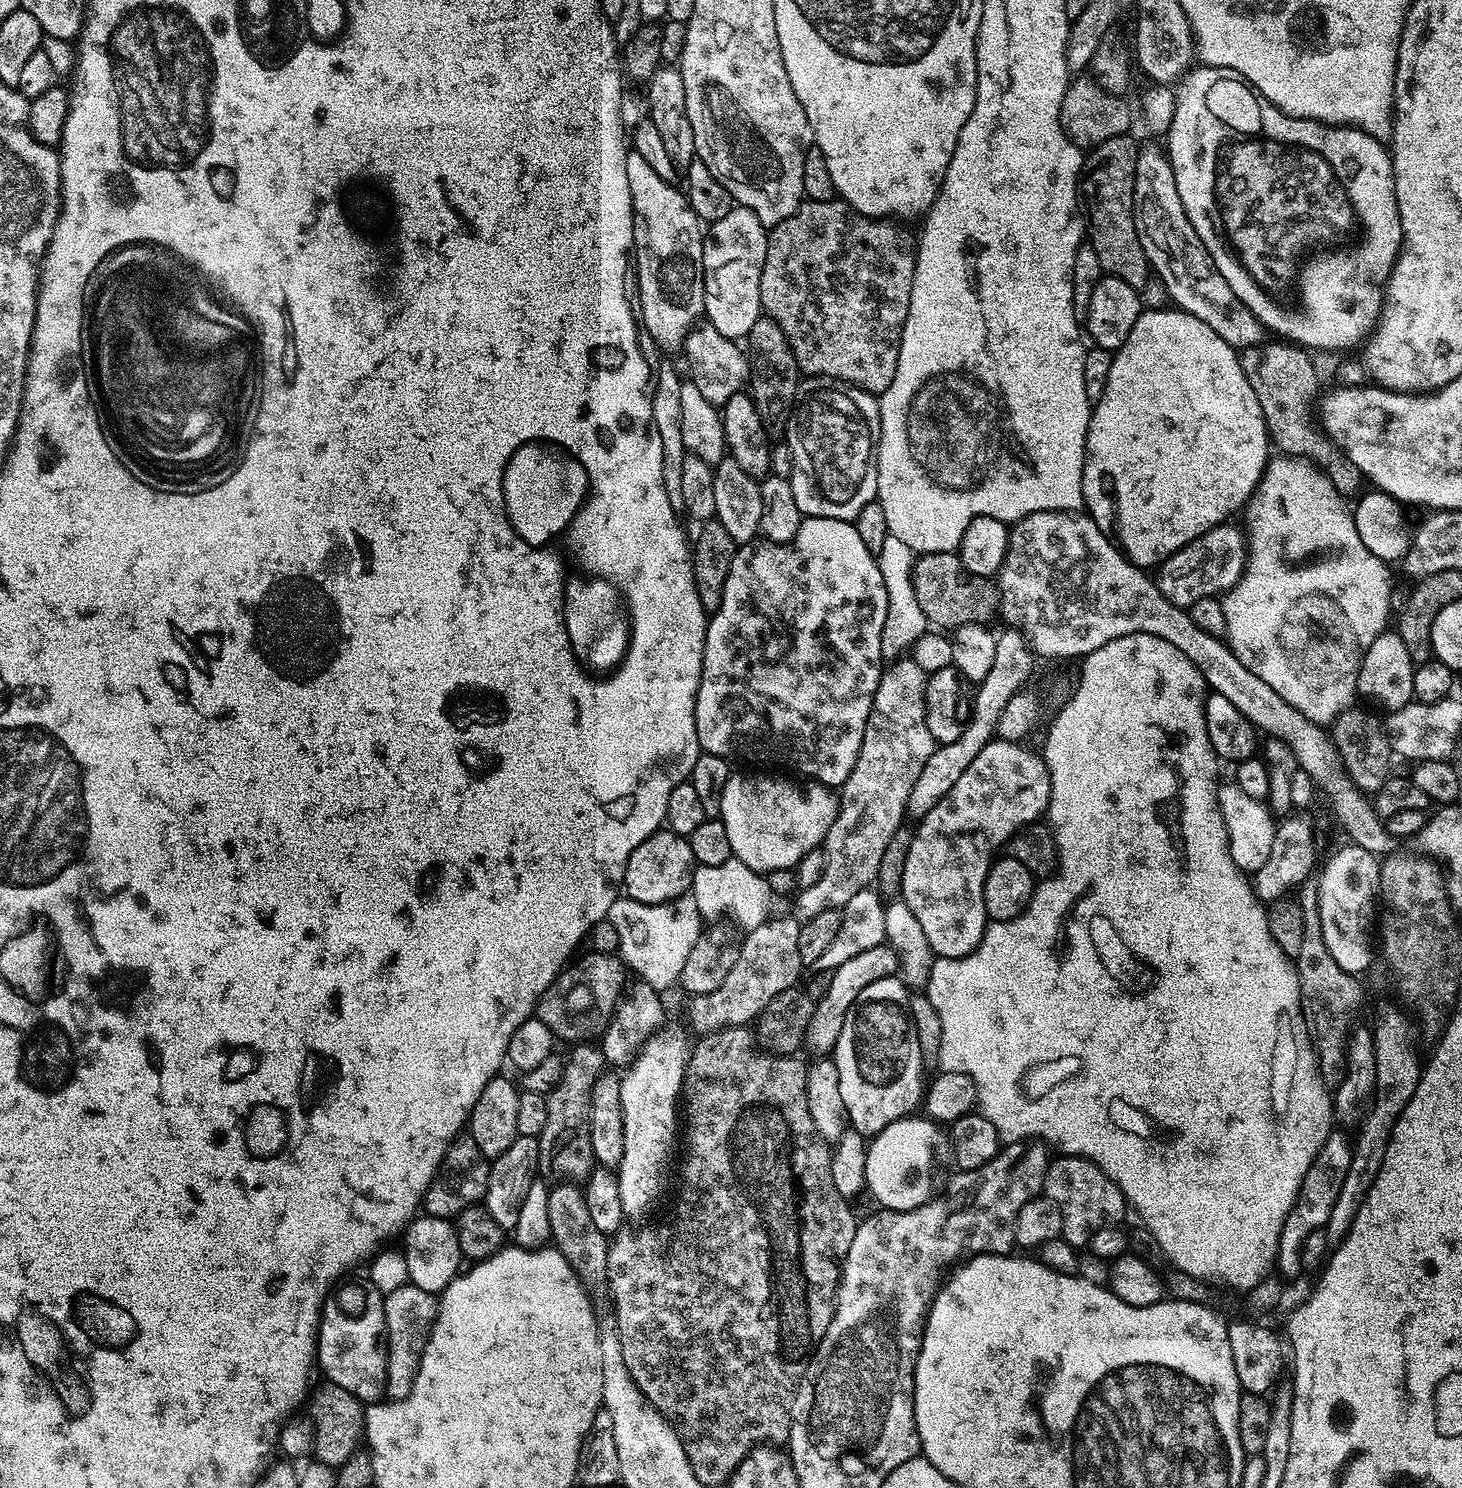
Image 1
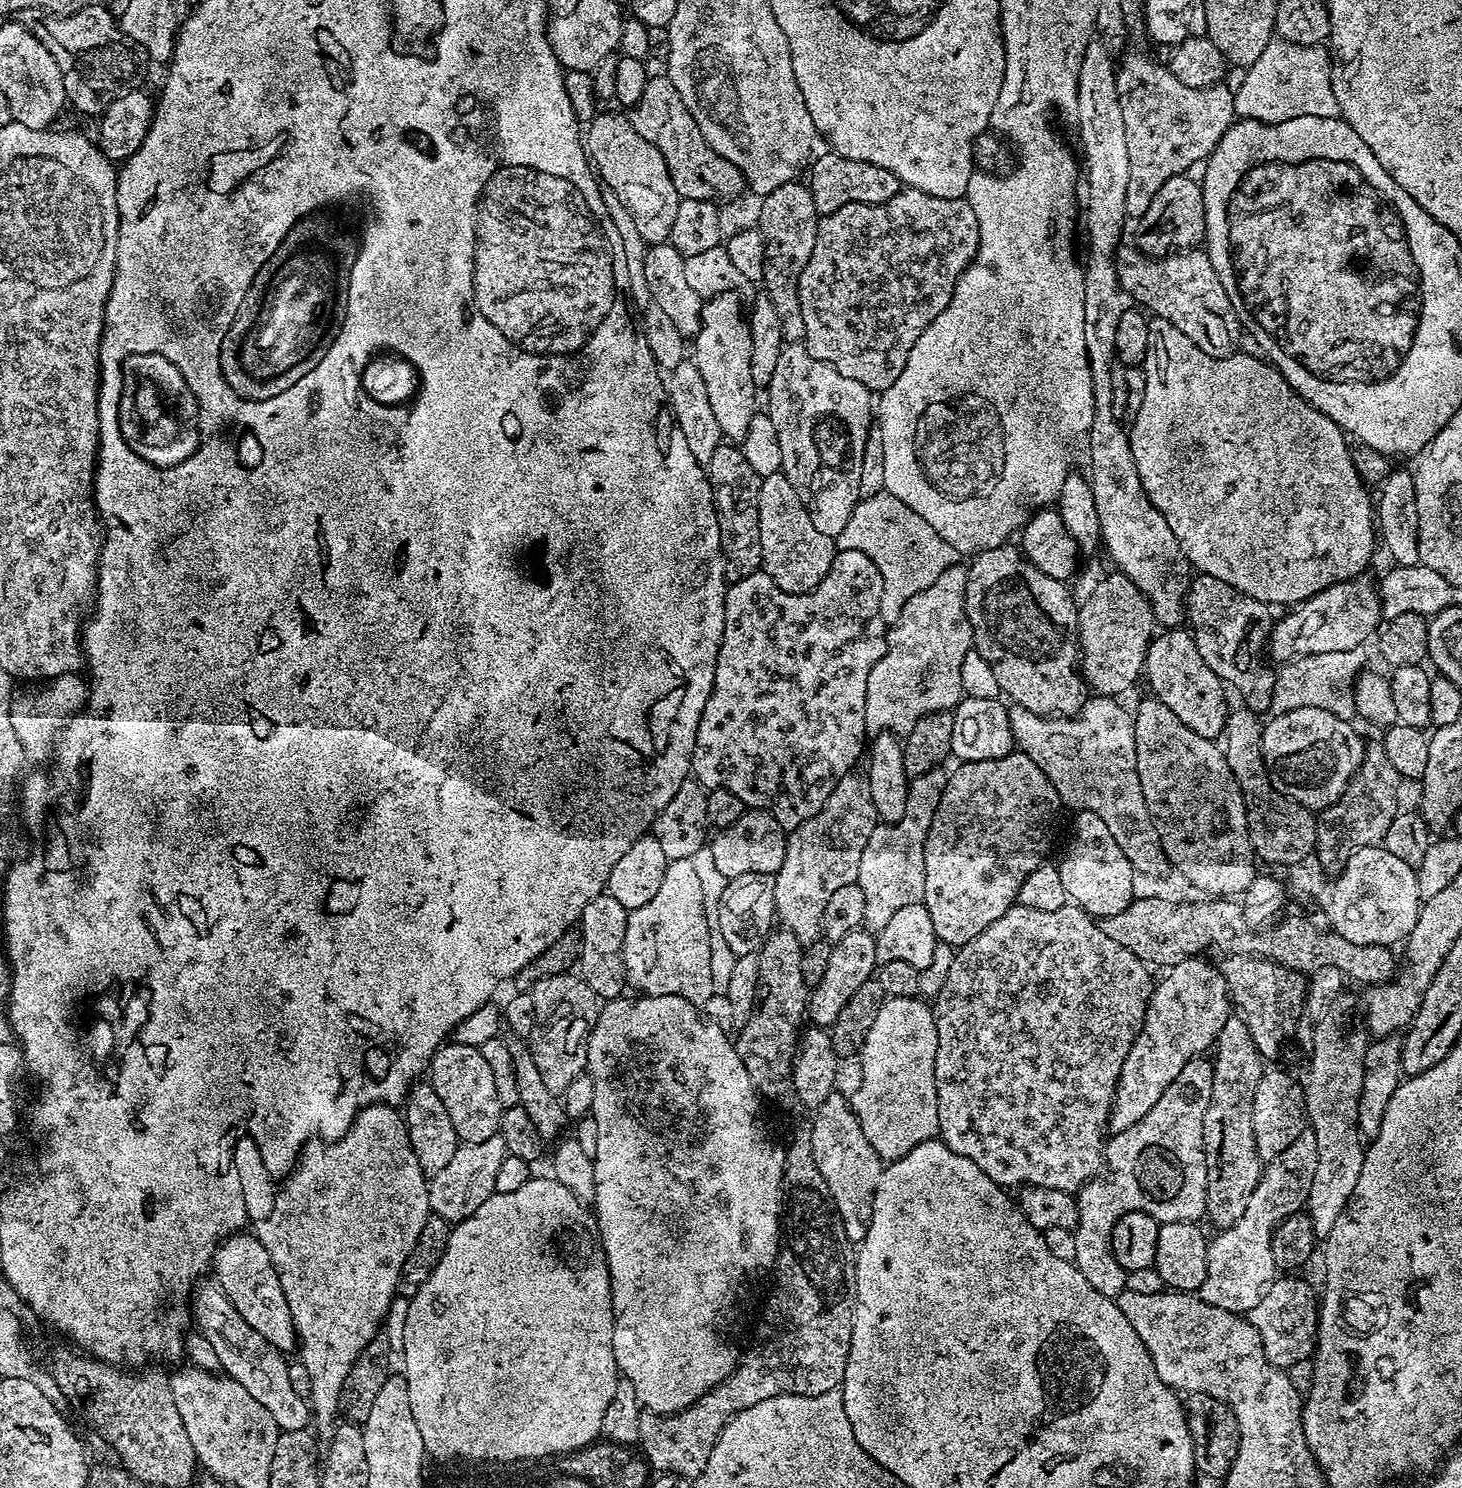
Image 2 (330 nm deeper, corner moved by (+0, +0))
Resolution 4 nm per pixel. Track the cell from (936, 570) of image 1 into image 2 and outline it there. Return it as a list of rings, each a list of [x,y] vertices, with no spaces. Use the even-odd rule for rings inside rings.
[[[1012,542],[999,544],[997,548],[981,548],[979,552],[971,557],[971,560],[972,564],[969,563],[967,565],[968,577],[966,578],[966,594],[964,595],[966,618],[972,627],[974,651],[982,654],[982,658],[986,658],[986,662],[990,662],[990,670],[994,670],[994,679],[998,681],[1001,693],[1005,697],[1008,695],[1010,698],[1009,701],[1012,704],[1022,706],[1039,716],[1075,716],[1084,705],[1086,685],[1078,667],[1078,633],[1076,631],[1076,623],[1080,614],[1077,601],[1072,601],[1072,596],[1068,593],[1067,587],[1069,585],[1065,581],[1050,578],[1050,574],[1042,574],[1042,570],[1038,570],[1038,566],[1031,564],[1024,557],[1024,553],[1020,551],[1019,547]]]

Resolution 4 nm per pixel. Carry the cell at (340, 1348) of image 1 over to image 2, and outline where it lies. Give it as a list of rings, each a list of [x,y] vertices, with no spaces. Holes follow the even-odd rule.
[[[241,1230],[228,1239],[221,1240],[216,1248],[216,1257],[212,1260],[212,1268],[216,1272],[215,1283],[219,1284],[226,1298],[234,1304],[235,1310],[242,1314],[246,1322],[278,1351],[295,1353],[298,1341],[290,1306],[286,1304],[286,1294],[282,1294],[282,1282],[278,1282],[270,1254],[266,1254],[257,1236]]]

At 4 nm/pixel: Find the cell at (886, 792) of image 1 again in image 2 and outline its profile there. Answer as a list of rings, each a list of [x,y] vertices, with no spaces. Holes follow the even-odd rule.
[[[956,563],[926,590],[914,594],[906,606],[902,606],[902,614],[896,624],[887,629],[888,645],[886,654],[878,662],[874,662],[874,670],[870,670],[870,678],[866,678],[866,718],[864,727],[869,733],[890,732],[893,734],[907,734],[922,718],[931,712],[943,712],[955,709],[962,699],[962,661],[966,654],[973,651],[972,627],[966,618],[964,609],[964,595],[966,594],[966,578],[968,569],[963,563]]]

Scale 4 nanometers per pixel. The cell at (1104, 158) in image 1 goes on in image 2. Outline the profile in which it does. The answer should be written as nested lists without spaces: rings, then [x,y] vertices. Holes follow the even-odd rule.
[[[1177,174],[1162,182],[1162,190],[1154,194],[1142,218],[1144,229],[1140,232],[1138,246],[1149,258],[1163,258],[1173,250],[1183,250],[1199,245],[1206,234],[1204,189],[1199,179],[1191,180],[1188,174]]]

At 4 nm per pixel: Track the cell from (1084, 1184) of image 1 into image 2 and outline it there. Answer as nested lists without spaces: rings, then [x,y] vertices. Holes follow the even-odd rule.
[[[1197,1058],[1186,1062],[1186,1066],[1182,1066],[1182,1074],[1178,1074],[1178,1078],[1174,1078],[1174,1082],[1170,1082],[1170,1086],[1162,1090],[1162,1098],[1154,1102],[1150,1114],[1146,1114],[1146,1118],[1142,1118],[1134,1126],[1115,1133],[1105,1143],[1103,1167],[1106,1171],[1102,1178],[1089,1180],[1075,1193],[1078,1222],[1072,1233],[1074,1263],[1082,1278],[1086,1278],[1086,1282],[1090,1282],[1090,1286],[1094,1286],[1098,1294],[1115,1298],[1125,1291],[1124,1283],[1128,1273],[1122,1266],[1118,1266],[1112,1253],[1114,1222],[1118,1222],[1122,1214],[1145,1212],[1161,1224],[1196,1222],[1205,1215],[1206,1154],[1202,1142],[1202,1118],[1206,1118],[1206,1106],[1210,1106],[1211,1093],[1212,1060]]]

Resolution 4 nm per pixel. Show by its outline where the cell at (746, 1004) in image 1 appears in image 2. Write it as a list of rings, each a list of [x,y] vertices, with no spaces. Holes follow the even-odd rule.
[[[849,774],[843,776],[834,786],[830,798],[806,822],[802,822],[797,828],[791,829],[786,836],[786,850],[784,851],[784,861],[779,870],[774,874],[773,902],[775,904],[775,919],[779,927],[794,936],[801,944],[807,946],[820,936],[820,919],[822,910],[826,907],[826,902],[838,886],[856,883],[858,872],[858,862],[862,860],[862,850],[866,850],[866,842],[870,838],[877,819],[874,804],[870,802],[870,794],[866,787],[866,780],[863,775]]]

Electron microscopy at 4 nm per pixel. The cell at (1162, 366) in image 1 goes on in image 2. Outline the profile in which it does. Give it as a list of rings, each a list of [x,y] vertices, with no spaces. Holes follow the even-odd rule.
[[[1156,318],[1149,323],[1148,355],[1145,356],[1142,365],[1146,376],[1145,396],[1140,408],[1135,409],[1136,417],[1128,428],[1130,450],[1134,453],[1134,466],[1138,466],[1138,478],[1142,478],[1142,486],[1150,502],[1154,502],[1162,518],[1166,518],[1170,530],[1174,530],[1174,538],[1178,538],[1182,554],[1197,573],[1205,576],[1215,575],[1241,590],[1254,590],[1255,595],[1260,598],[1269,598],[1268,596],[1307,598],[1313,592],[1326,590],[1329,583],[1337,579],[1338,574],[1351,573],[1352,556],[1358,555],[1359,552],[1362,563],[1371,562],[1372,551],[1378,548],[1378,544],[1375,539],[1364,540],[1360,544],[1360,520],[1364,524],[1373,523],[1374,496],[1373,493],[1364,492],[1360,496],[1360,504],[1352,500],[1352,488],[1356,492],[1368,490],[1365,490],[1366,485],[1361,476],[1344,476],[1344,460],[1351,461],[1354,456],[1353,449],[1351,447],[1348,449],[1348,440],[1344,437],[1345,429],[1329,413],[1320,411],[1317,405],[1305,399],[1280,369],[1267,359],[1264,361],[1256,356],[1240,355],[1211,356],[1203,352],[1193,340],[1186,338],[1182,330],[1173,328],[1170,321]]]

